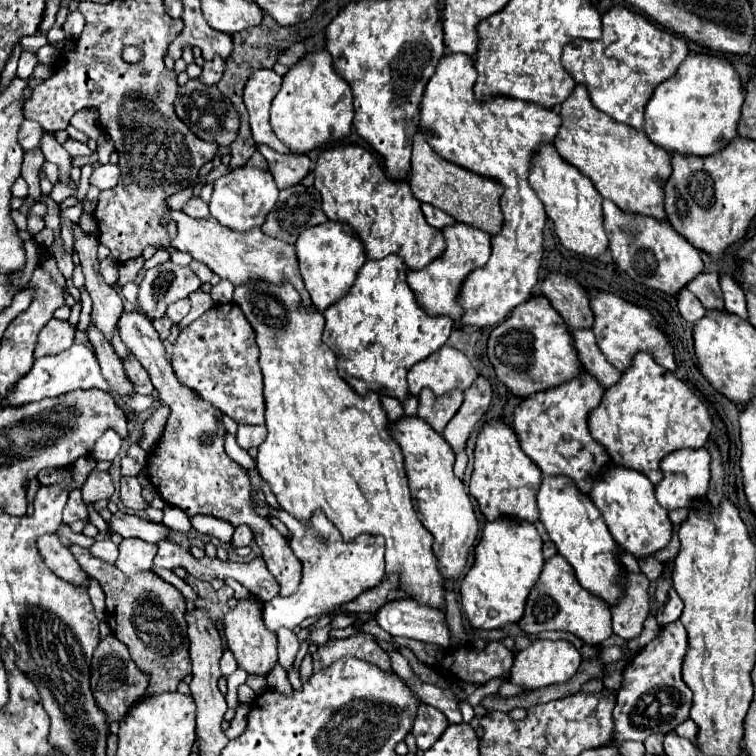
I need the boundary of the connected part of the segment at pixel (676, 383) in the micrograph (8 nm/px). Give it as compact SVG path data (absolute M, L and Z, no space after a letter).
M637 353L619 383L607 389L601 405L591 411L589 429L609 453L613 465L635 469L657 485L661 481L661 459L677 449L703 447L711 431L711 417L681 379L657 365L649 353Z

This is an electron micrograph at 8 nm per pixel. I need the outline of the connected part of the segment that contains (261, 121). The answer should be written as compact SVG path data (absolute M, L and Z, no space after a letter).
M259 69L255 71L249 81L245 83L245 93L243 101L249 111L249 123L251 123L251 133L257 143L265 143L277 153L291 153L285 149L285 145L275 137L271 125L269 125L269 107L273 97L277 95L281 87L281 77L273 69Z

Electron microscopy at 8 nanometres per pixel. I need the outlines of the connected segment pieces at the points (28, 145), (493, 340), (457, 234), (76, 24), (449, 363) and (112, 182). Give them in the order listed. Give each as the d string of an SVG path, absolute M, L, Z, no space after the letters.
M25 121L21 125L21 131L19 131L19 141L23 145L23 149L37 149L39 147L39 137L41 137L43 129L39 123L35 121Z
M531 297L493 329L487 343L487 357L499 381L509 393L521 399L571 381L583 369L571 331L545 297Z
M457 223L451 225L447 229L443 229L443 237L447 243L447 249L443 253L443 257L439 257L439 261L433 261L431 265L427 265L427 269L421 269L419 273L407 273L407 283L413 289L417 303L425 309L427 315L431 317L439 317L439 315L447 315L453 319L455 329L461 329L461 317L463 317L463 309L457 303L459 291L463 281L467 279L467 275L477 269L483 267L489 261L491 255L491 235L483 233L481 229Z
M79 9L71 11L67 15L67 21L63 23L63 29L67 33L67 39L77 39L81 35L81 31L83 31L83 25L85 25L85 17L79 13Z
M443 345L431 353L431 357L415 363L407 373L411 395L417 395L423 387L429 387L437 395L445 395L453 389L465 391L473 385L475 377L477 371L469 359L451 345Z
M107 163L107 165L99 165L93 169L93 175L91 175L91 185L95 185L97 189L113 189L119 181L119 167L113 165L113 163Z

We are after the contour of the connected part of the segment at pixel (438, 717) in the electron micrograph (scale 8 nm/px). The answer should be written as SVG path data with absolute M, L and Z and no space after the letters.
M421 705L413 723L413 737L417 739L417 747L421 751L429 749L443 733L443 729L447 729L449 723L445 723L445 715L429 705Z

